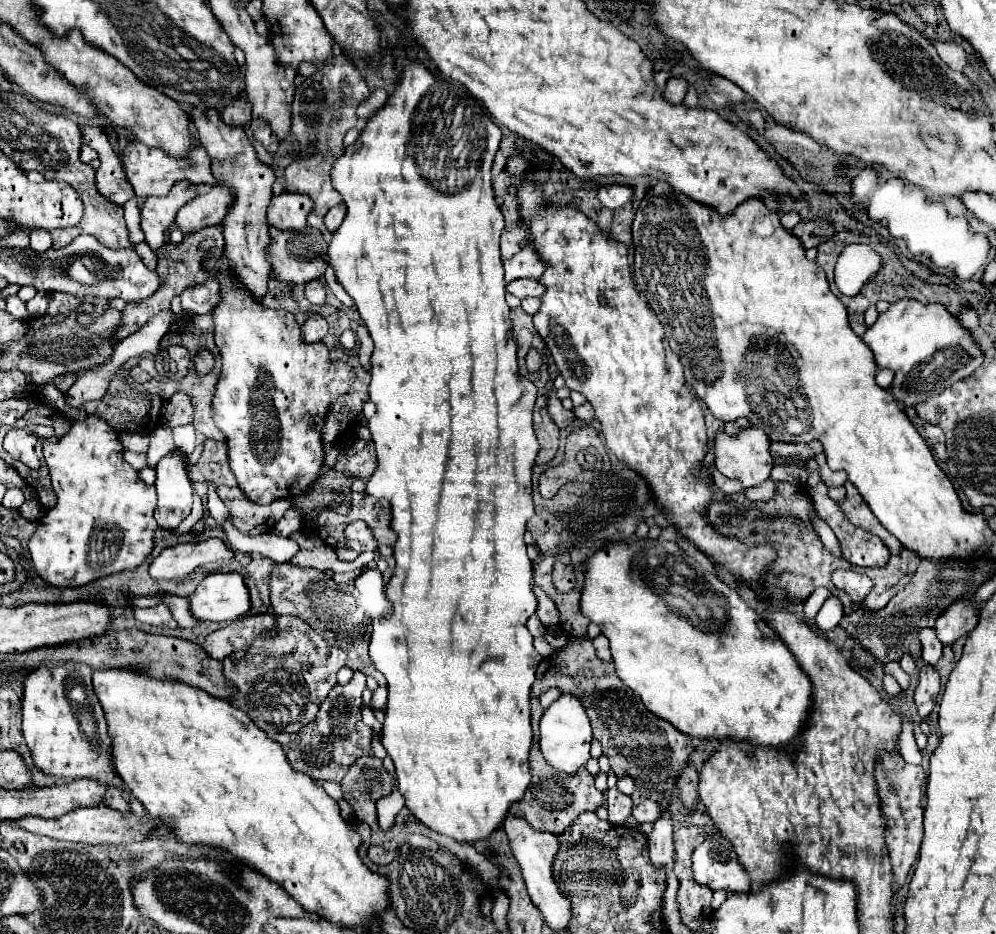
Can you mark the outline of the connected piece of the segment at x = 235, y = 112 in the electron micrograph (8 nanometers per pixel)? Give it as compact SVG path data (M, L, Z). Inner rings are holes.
M239 97L231 105L225 105L221 111L221 117L227 125L243 127L245 123L251 121L251 103L245 97Z

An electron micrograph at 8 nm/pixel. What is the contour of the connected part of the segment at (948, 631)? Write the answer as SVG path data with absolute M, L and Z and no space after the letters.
M969 599L957 601L957 605L953 609L947 609L937 619L937 623L933 627L937 639L943 645L953 645L959 637L967 635L975 627L977 613L979 613L979 607L971 605Z

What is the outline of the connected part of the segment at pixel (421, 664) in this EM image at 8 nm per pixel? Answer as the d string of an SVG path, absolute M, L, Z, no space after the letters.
M415 61L403 69L403 75L395 91L389 95L385 107L367 119L367 125L357 141L349 145L331 167L333 187L341 193L347 205L347 217L333 233L333 239L327 247L329 265L333 267L337 281L355 301L355 307L375 343L371 355L373 379L369 393L371 401L377 405L377 413L367 421L367 427L377 449L379 467L367 481L367 493L391 501L391 527L397 533L397 543L393 547L397 563L393 577L385 587L385 595L393 603L393 613L373 621L373 635L369 643L371 661L375 663L375 669L385 675L389 687L381 743L395 763L399 791L407 801L407 809L423 825L455 839L457 843L475 843L487 839L503 825L509 807L515 801L521 801L525 795L525 789L531 781L529 749L533 741L529 693L535 681L537 665L541 663L539 653L533 649L533 637L525 627L529 615L533 615L537 609L537 599L533 595L533 563L527 557L527 547L523 541L525 523L533 517L531 471L539 453L539 441L531 425L537 387L517 371L515 341L511 337L513 323L509 317L511 309L505 303L505 281L499 251L499 235L505 227L505 219L491 187L491 163L499 143L501 129L493 123L487 109L483 109L483 105L473 99L473 95L459 93L459 89L455 91L453 85L439 81L423 63Z

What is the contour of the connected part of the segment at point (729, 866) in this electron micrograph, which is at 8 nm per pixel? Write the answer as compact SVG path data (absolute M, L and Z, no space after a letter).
M711 835L703 845L697 847L697 851L693 853L693 871L695 871L697 883L701 883L713 891L723 889L733 895L733 893L749 893L749 889L751 889L749 875L741 869L729 843L721 841L721 835Z

